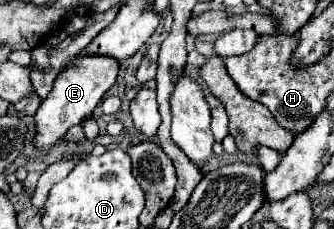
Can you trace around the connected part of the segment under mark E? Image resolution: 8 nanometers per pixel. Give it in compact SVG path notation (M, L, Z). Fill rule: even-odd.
M85 55L77 61L73 61L71 67L63 69L45 101L41 101L37 113L35 113L35 125L37 125L37 135L35 135L35 147L37 149L49 149L53 147L59 139L63 139L65 131L77 123L81 123L85 117L93 113L97 103L103 99L103 95L113 87L117 71L119 71L119 61L107 55Z

